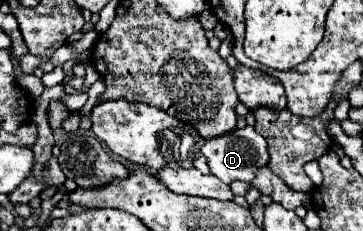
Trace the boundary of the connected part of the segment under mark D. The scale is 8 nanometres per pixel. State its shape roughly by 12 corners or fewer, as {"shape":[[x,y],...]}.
{"shape":[[235,129],[201,147],[223,183],[251,183],[269,163],[253,129]]}

